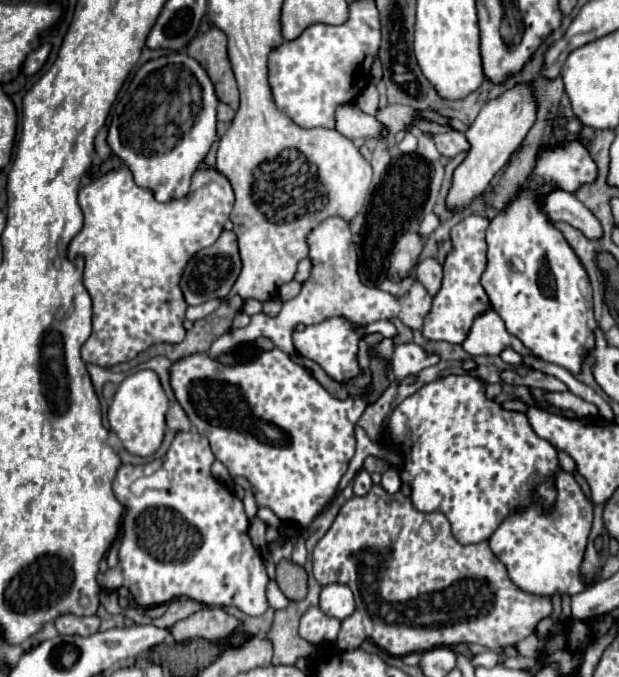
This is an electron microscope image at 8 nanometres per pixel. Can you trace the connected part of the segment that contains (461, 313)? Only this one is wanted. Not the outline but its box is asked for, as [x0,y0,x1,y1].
[422,214,490,344]

